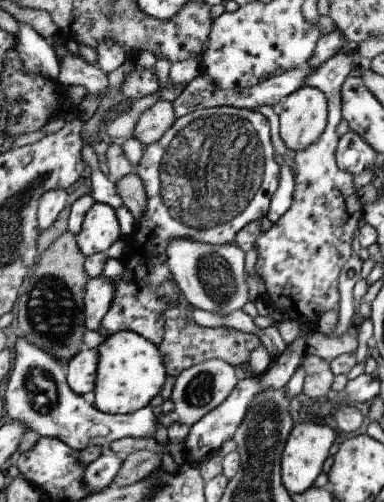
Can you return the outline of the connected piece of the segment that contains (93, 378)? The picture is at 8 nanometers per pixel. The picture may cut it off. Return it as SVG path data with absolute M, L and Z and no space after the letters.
M81 349L68 363L67 385L75 394L84 397L93 392L97 382L97 364L99 364L99 352L96 349Z

